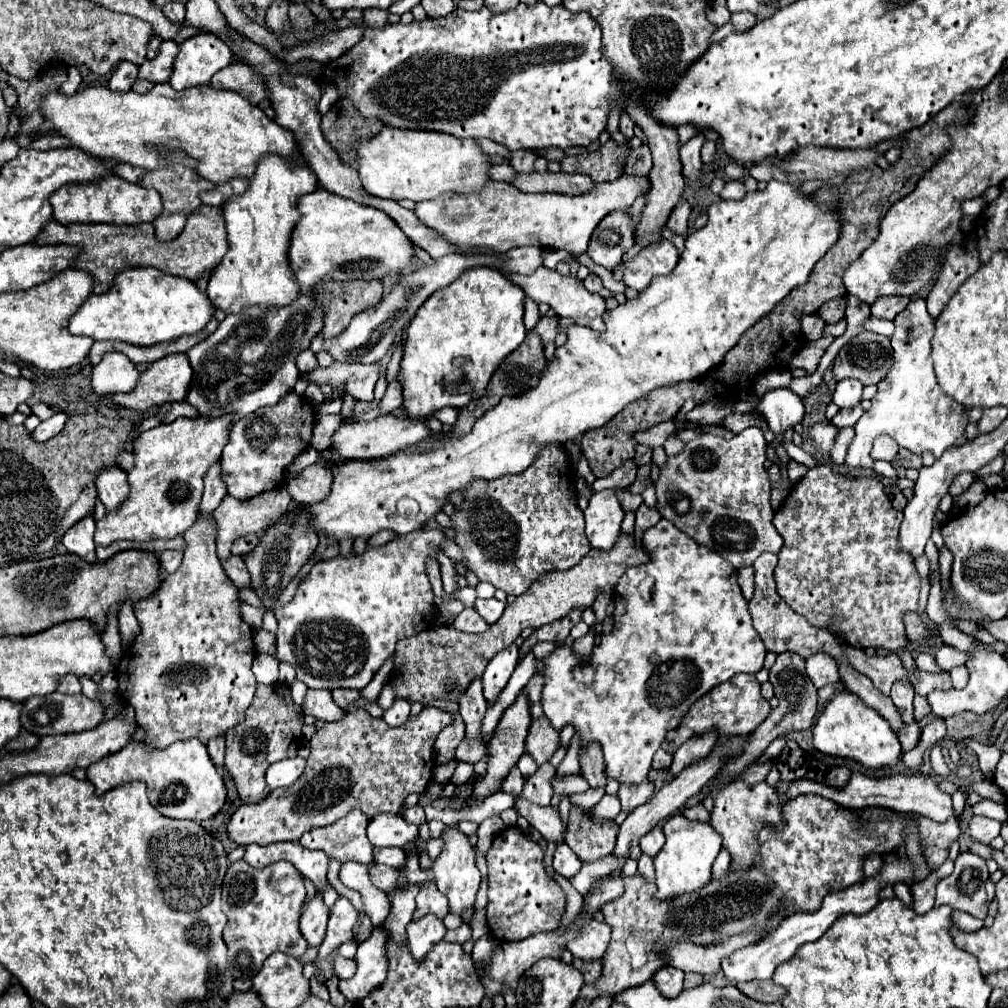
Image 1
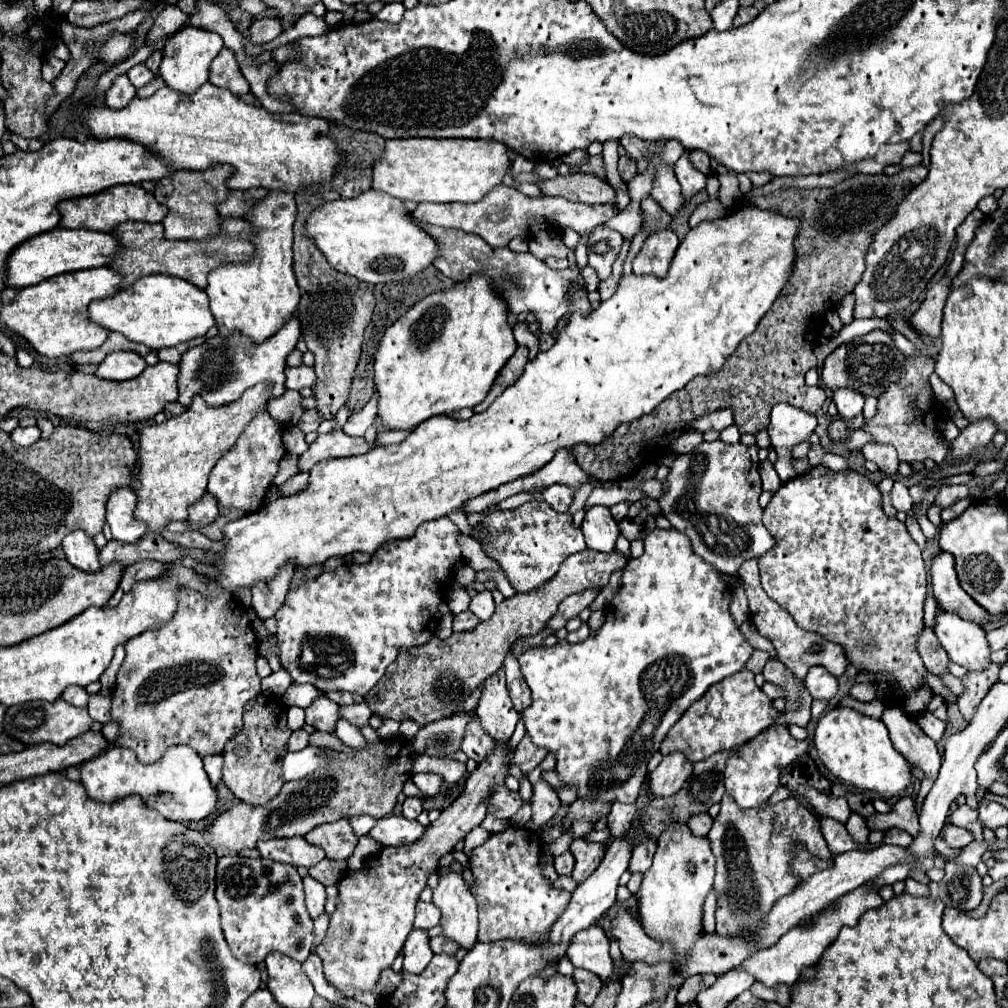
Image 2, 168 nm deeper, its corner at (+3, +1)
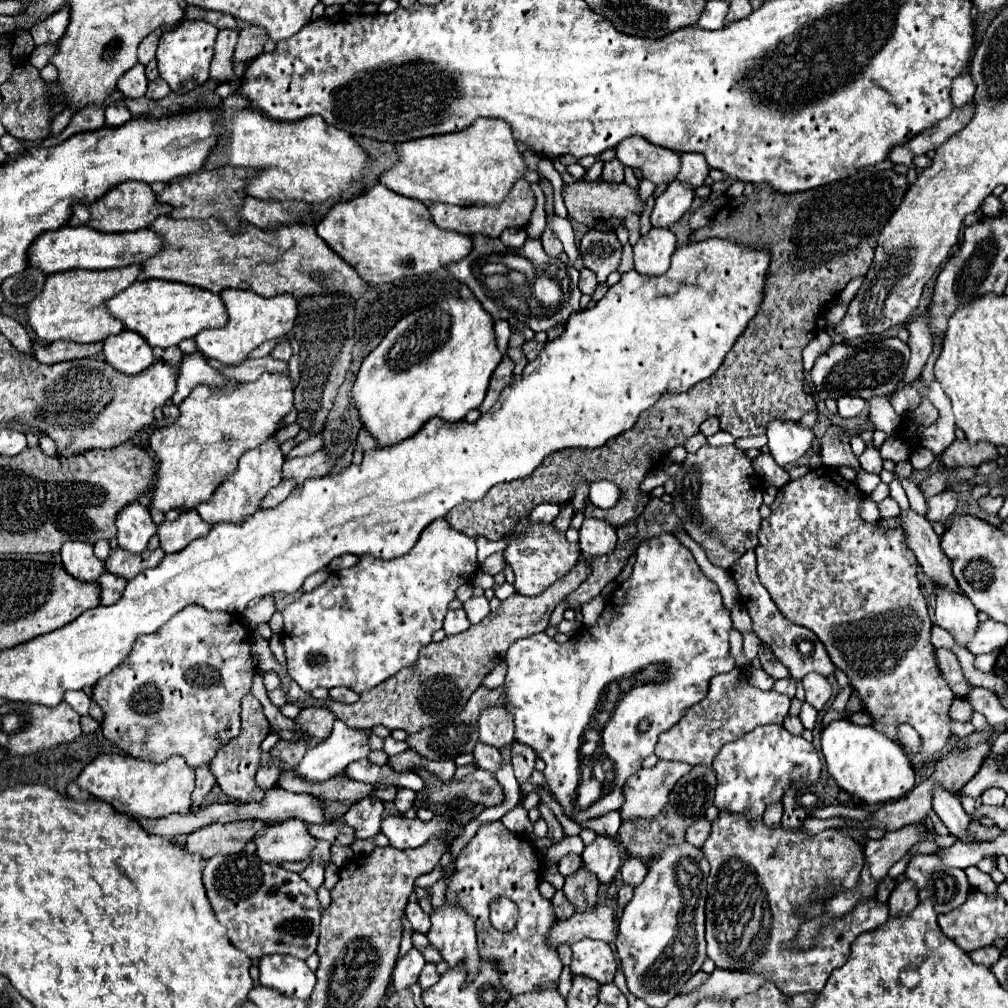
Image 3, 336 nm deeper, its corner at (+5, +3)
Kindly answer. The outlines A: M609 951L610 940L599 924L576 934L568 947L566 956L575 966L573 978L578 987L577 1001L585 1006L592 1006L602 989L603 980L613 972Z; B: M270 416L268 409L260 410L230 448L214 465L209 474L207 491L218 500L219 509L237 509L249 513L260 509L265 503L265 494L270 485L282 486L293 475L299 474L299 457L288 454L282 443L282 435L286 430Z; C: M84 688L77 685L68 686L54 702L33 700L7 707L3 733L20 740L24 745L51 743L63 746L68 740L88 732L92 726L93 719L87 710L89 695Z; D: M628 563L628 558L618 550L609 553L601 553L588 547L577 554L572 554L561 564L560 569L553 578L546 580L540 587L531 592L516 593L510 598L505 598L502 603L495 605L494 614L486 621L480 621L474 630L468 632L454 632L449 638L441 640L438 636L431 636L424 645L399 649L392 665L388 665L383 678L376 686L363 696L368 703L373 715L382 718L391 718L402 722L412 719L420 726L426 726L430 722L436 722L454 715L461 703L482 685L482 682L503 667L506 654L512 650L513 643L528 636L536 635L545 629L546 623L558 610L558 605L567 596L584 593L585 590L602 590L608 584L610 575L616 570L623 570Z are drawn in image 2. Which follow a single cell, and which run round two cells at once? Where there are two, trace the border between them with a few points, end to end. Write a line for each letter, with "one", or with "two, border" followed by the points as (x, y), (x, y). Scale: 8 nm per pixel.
A: two, border (575, 968), (580, 967), (592, 971), (602, 980)
B: two, border (285, 452), (278, 463), (278, 469), (272, 481), (273, 484)
C: two, border (61, 697), (73, 705), (86, 707)
D: one

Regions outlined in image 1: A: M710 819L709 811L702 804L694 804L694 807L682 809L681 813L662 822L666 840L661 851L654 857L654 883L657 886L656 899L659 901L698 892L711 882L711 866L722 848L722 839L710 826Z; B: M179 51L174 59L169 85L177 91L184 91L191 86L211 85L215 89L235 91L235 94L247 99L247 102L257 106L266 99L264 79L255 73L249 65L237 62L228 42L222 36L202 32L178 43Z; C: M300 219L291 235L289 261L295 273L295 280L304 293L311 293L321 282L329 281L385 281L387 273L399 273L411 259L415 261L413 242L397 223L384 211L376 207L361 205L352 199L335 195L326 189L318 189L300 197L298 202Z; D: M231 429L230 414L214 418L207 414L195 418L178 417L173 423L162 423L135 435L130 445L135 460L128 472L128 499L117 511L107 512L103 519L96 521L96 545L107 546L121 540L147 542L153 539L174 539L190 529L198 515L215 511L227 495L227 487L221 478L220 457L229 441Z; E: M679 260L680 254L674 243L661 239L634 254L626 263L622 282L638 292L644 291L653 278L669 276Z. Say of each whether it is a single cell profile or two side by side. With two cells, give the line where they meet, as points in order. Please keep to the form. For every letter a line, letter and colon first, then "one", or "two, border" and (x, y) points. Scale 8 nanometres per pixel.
A: two, border (681, 813), (691, 820), (709, 822)
B: two, border (235, 59), (220, 69), (210, 79), (208, 84)
C: one
D: two, border (219, 462), (217, 461), (203, 475), (203, 489), (198, 504), (199, 514)
E: one

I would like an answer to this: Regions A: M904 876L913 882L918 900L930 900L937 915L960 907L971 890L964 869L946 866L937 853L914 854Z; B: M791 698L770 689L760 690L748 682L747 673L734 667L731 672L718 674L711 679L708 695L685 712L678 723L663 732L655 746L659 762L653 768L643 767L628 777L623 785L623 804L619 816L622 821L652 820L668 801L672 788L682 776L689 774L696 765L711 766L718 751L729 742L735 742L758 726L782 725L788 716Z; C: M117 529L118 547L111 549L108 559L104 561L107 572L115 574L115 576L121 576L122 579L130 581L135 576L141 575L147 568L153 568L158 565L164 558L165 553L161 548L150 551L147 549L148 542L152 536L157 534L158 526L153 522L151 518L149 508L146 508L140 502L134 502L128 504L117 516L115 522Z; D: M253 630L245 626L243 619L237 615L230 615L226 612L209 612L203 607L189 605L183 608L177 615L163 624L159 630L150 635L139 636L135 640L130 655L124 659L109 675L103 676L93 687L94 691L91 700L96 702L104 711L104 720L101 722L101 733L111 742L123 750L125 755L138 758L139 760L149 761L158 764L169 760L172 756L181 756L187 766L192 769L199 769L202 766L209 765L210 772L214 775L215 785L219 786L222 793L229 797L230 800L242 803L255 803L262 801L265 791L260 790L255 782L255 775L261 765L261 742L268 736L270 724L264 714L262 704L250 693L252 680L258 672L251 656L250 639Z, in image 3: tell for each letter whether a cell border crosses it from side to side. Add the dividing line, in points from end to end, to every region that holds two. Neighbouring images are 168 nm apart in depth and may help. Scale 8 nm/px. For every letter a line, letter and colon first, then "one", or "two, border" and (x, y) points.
A: one
B: two, border (659, 759), (686, 761), (692, 766)
C: two, border (118, 546), (131, 553), (139, 553), (147, 549)
D: two, border (249, 693), (240, 700), (240, 728), (237, 735), (217, 750), (209, 765)

